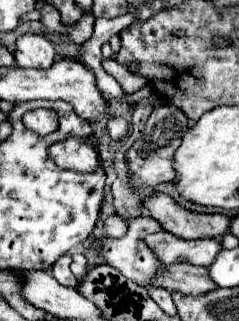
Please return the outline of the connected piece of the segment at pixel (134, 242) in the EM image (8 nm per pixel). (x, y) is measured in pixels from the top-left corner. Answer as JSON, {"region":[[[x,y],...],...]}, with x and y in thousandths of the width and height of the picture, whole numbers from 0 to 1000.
{"region":[[[561,679],[536,692],[536,723],[519,735],[427,748],[410,791],[435,822],[485,835],[527,866],[586,885],[653,835],[653,810],[644,798],[628,798],[611,760],[594,760],[594,735],[628,723],[686,720],[644,679]]]}

